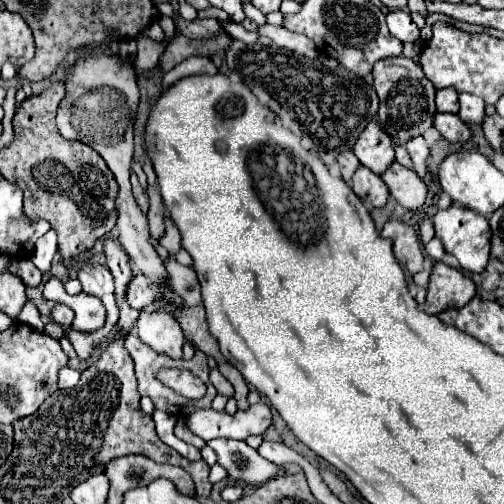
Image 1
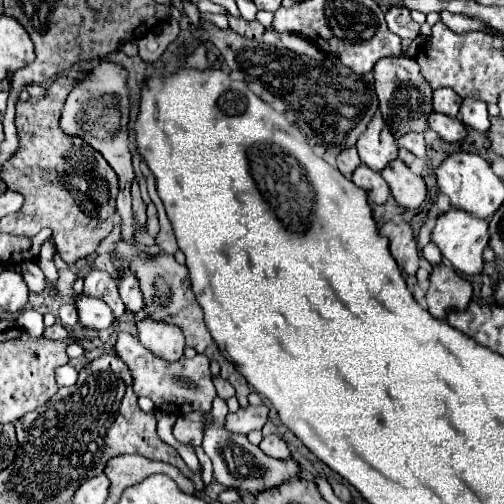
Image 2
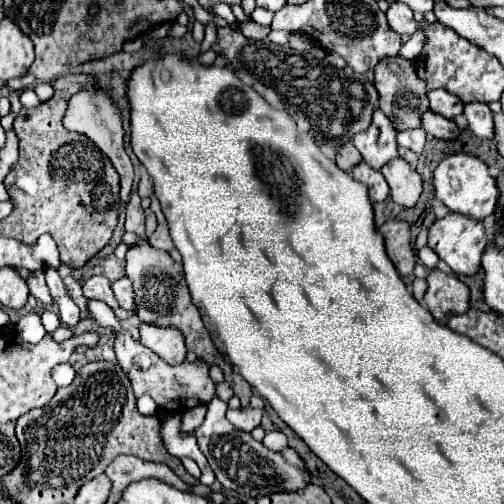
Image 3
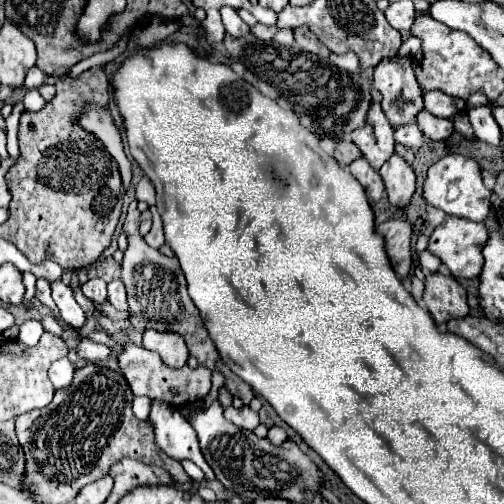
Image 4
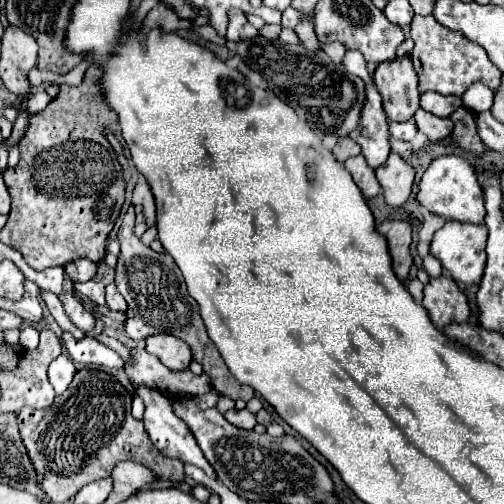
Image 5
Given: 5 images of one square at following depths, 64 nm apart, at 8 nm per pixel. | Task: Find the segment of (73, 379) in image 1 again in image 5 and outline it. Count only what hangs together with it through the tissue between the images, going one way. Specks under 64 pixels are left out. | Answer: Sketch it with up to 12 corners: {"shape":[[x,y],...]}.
{"shape":[[64,354],[50,364],[48,376],[56,394],[68,388],[74,362]]}

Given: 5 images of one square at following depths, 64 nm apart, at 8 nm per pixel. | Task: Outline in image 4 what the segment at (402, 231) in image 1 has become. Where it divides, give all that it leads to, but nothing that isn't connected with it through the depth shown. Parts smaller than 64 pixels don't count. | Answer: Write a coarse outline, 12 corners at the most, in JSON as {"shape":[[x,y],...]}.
{"shape":[[386,220],[376,228],[386,240],[394,272],[412,270],[412,226]]}

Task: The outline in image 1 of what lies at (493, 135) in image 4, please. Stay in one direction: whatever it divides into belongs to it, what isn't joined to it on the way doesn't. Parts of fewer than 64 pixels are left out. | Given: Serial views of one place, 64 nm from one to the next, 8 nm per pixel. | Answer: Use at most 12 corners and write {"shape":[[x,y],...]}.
{"shape":[[460,92],[460,118],[466,124],[482,124],[484,102]]}

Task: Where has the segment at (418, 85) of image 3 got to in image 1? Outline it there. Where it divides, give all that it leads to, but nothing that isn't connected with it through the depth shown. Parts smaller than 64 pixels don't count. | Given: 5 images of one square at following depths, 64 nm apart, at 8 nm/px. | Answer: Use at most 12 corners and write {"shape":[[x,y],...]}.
{"shape":[[404,56],[374,64],[378,126],[394,144],[422,136],[436,88]]}

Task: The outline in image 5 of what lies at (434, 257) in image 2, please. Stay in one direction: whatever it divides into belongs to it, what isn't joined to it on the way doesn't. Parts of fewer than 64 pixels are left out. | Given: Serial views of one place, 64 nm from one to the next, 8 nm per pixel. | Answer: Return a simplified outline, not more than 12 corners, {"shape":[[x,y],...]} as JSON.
{"shape":[[424,256],[424,270],[430,278],[442,274],[440,260]]}

